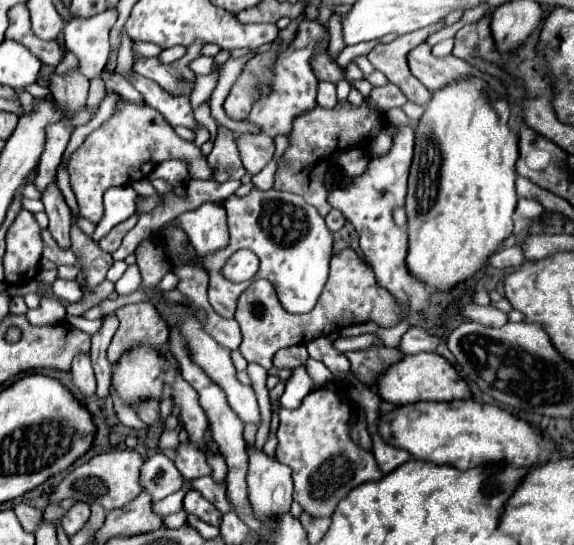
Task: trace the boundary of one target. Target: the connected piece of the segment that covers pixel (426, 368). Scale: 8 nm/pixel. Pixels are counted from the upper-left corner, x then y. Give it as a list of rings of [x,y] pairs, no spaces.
[[[423,352],[423,354],[413,354],[405,356],[401,362],[393,364],[377,382],[377,394],[393,402],[397,406],[401,404],[411,404],[411,402],[421,402],[421,400],[431,400],[431,402],[449,402],[449,400],[467,400],[471,398],[471,390],[467,382],[457,374],[453,364],[449,364],[443,356],[433,354],[433,352]]]

